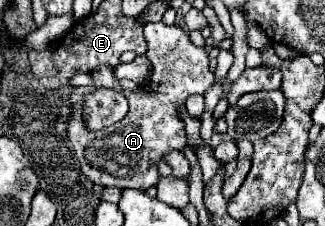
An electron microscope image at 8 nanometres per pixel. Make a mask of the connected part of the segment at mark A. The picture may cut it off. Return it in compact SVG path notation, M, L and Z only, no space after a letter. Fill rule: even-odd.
M147 22L144 27L147 42L146 56L153 72L151 82L139 86L137 90L121 90L129 100L127 116L103 130L89 132L81 118L79 104L73 104L67 136L73 144L75 156L81 164L81 172L101 186L115 188L137 188L147 190L159 180L157 160L173 148L183 148L187 144L183 120L177 116L177 108L185 104L191 94L205 94L213 84L213 74L209 72L209 54L205 48L197 48L189 32L179 26L167 26L165 22Z

